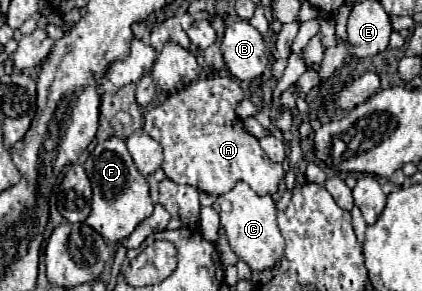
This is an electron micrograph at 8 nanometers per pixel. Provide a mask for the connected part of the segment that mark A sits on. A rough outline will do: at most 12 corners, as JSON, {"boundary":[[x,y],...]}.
{"boundary":[[207,72],[145,112],[161,168],[211,196],[285,176],[243,128],[237,80]]}

